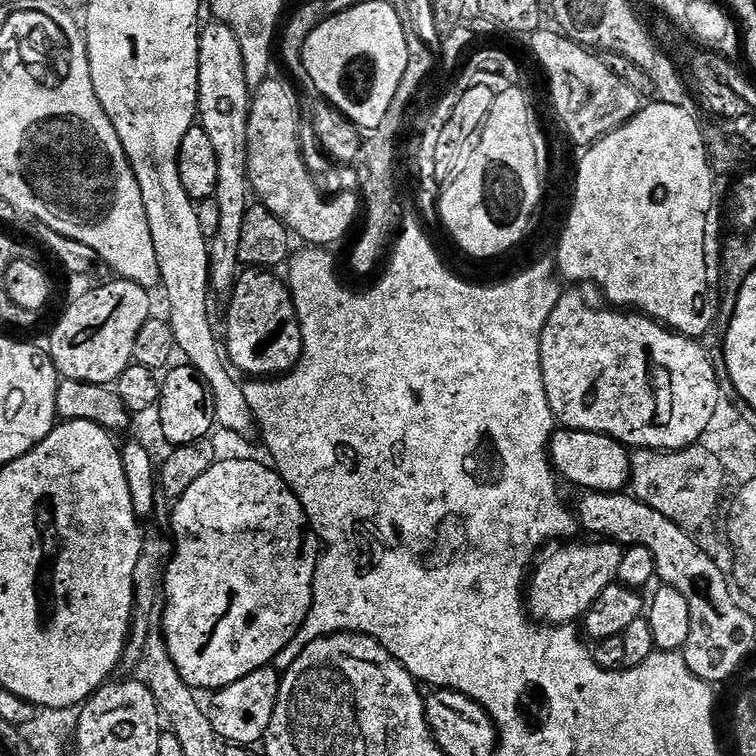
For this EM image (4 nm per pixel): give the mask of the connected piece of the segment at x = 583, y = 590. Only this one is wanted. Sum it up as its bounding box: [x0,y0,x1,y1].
[526,542,624,626]

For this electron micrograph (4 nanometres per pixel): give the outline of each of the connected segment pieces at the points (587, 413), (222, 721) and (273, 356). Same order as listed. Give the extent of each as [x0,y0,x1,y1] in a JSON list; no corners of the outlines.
[[540,291,722,452],[207,667,281,746],[222,267,304,378]]

